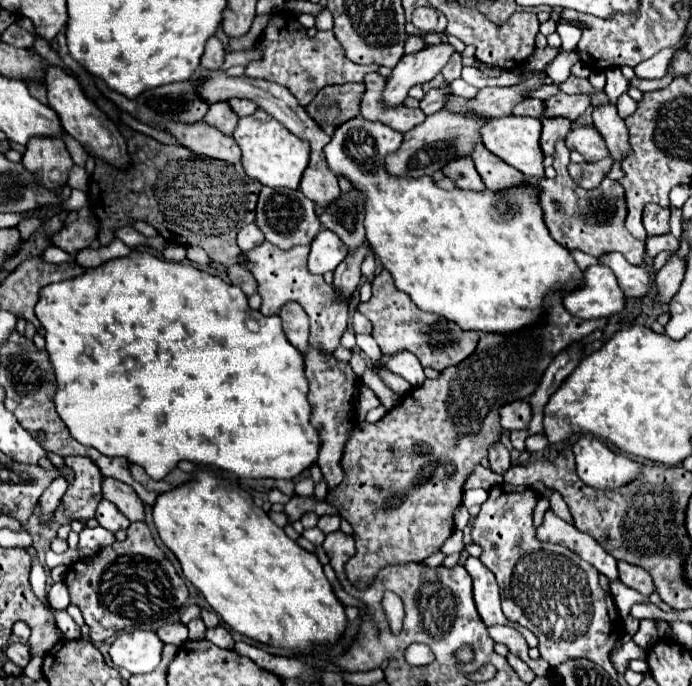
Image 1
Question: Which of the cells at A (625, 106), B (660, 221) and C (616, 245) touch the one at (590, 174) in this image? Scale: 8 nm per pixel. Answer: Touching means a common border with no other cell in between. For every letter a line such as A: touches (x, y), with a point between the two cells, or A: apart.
A: apart
B: apart
C: touches (574, 180)

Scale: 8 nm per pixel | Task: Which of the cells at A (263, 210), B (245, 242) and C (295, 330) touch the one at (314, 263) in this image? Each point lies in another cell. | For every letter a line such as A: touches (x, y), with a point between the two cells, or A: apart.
A: touches (315, 235)
B: apart
C: apart

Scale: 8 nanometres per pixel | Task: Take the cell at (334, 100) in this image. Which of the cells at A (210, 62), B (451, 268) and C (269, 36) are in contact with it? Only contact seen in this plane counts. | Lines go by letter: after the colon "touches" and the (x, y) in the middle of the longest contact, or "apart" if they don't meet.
A: apart
B: touches (343, 123)
C: touches (329, 85)

